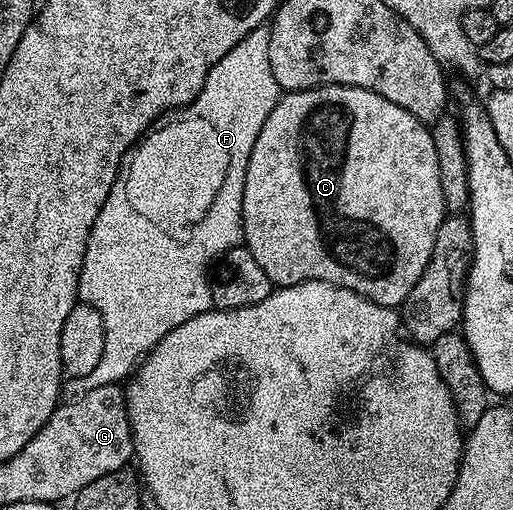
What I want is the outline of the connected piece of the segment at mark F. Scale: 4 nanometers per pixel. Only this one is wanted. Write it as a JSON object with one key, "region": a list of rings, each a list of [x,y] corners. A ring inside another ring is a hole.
{"region":[[[266,25],[253,28],[249,36],[245,36],[213,68],[209,68],[209,76],[205,76],[205,84],[201,92],[187,106],[181,106],[177,110],[170,111],[163,115],[134,146],[128,150],[123,157],[123,162],[119,166],[119,175],[115,178],[113,188],[101,208],[97,212],[97,220],[89,232],[89,240],[85,248],[85,260],[81,264],[79,273],[79,296],[78,301],[87,302],[97,312],[101,312],[101,324],[105,324],[105,349],[101,351],[101,361],[89,372],[91,378],[87,376],[87,382],[91,386],[101,388],[105,384],[119,384],[132,377],[133,371],[140,361],[147,357],[150,350],[173,328],[181,328],[185,320],[193,320],[193,316],[201,316],[207,310],[212,309],[211,288],[212,279],[207,279],[207,269],[211,266],[214,258],[222,259],[228,250],[240,245],[243,241],[243,213],[241,204],[243,203],[243,189],[245,188],[245,172],[249,164],[249,152],[253,152],[253,144],[257,140],[257,132],[261,132],[261,124],[273,112],[273,108],[279,103],[281,91],[277,80],[273,80],[273,68],[269,68],[269,36],[270,29]]]}

